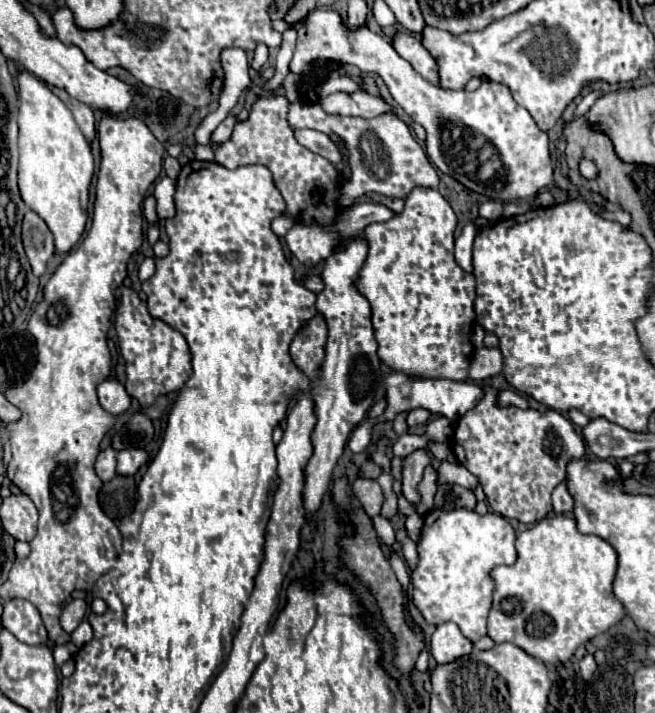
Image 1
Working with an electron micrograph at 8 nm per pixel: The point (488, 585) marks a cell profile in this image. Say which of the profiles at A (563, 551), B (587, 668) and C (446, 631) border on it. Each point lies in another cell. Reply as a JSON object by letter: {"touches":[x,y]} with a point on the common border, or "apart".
{"A":{"touches":[494,580]},"B":"apart","C":{"touches":[459,628]}}

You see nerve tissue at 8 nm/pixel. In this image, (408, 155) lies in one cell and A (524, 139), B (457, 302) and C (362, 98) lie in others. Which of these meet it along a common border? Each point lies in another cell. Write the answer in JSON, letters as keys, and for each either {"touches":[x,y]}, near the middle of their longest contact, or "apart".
{"A":{"touches":[430,160]},"B":{"touches":[422,187]},"C":{"touches":[353,116]}}

